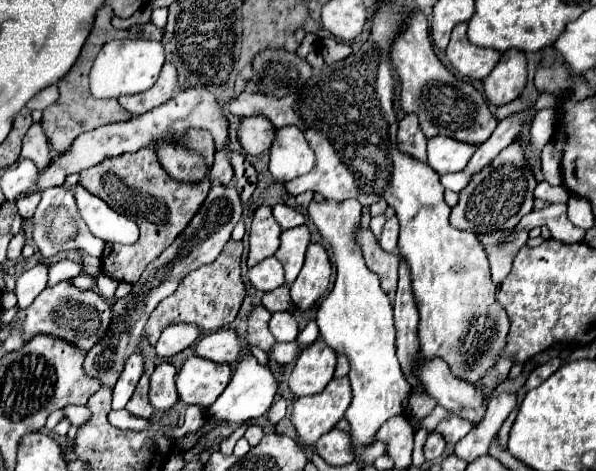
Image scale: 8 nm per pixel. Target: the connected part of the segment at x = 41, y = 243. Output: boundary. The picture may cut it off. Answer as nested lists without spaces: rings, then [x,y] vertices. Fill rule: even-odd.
[[[53,187],[47,191],[41,191],[41,203],[33,215],[33,241],[37,243],[43,259],[49,259],[51,255],[65,251],[65,249],[85,249],[89,255],[93,257],[101,257],[103,255],[103,247],[105,241],[97,239],[89,227],[85,225],[85,221],[81,219],[77,205],[75,205],[75,197],[69,189],[65,187]]]

